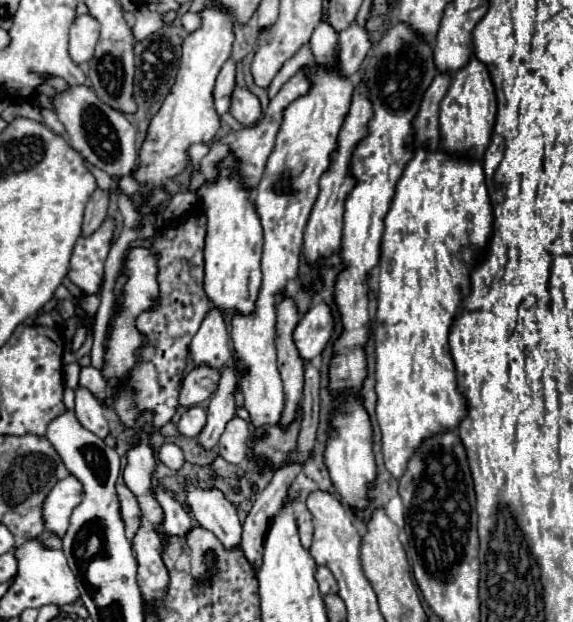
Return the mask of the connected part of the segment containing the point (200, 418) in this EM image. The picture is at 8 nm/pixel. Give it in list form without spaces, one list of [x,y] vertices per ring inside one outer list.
[[[190,407],[188,411],[182,413],[178,421],[178,433],[184,437],[198,437],[200,431],[204,429],[206,423],[206,411],[202,407]]]

